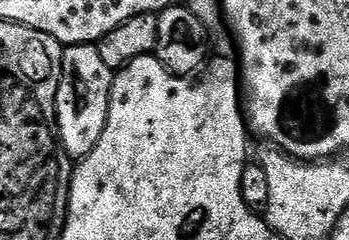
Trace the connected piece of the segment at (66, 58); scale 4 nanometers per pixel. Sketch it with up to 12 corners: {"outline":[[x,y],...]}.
{"outline":[[95,45],[63,47],[58,142],[87,156],[108,122],[115,73]]}

